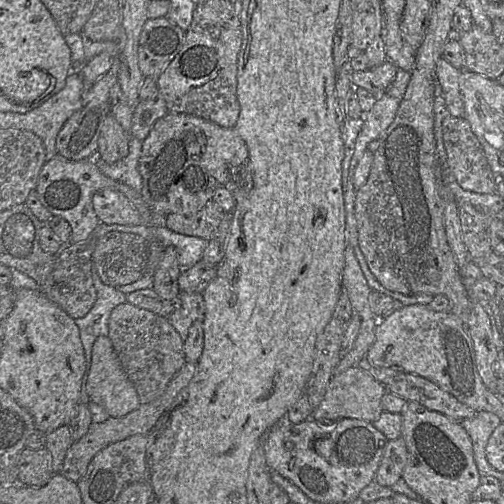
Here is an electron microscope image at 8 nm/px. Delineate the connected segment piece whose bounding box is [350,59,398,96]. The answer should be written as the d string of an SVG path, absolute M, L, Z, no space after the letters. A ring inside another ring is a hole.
M389 60L366 70L350 72L350 81L355 88L364 88L375 96L385 93L394 81L398 67Z

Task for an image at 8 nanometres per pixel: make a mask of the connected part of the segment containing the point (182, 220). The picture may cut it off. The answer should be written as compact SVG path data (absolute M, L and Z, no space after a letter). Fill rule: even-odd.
M211 199L193 215L169 214L165 227L179 234L208 241L214 237L225 216L226 213Z

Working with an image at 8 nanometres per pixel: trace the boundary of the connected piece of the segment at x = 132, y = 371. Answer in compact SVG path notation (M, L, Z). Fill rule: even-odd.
M128 302L113 309L109 319L108 337L123 369L135 385L141 404L147 404L160 397L186 362L184 340L167 317Z

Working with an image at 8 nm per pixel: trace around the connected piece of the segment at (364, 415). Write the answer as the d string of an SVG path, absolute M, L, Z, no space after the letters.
M360 365L353 366L341 373L333 375L323 400L313 410L311 418L318 420L351 418L366 420L372 423L376 421L384 411L382 407L382 397L386 391L386 386L378 382L368 371L363 369Z

